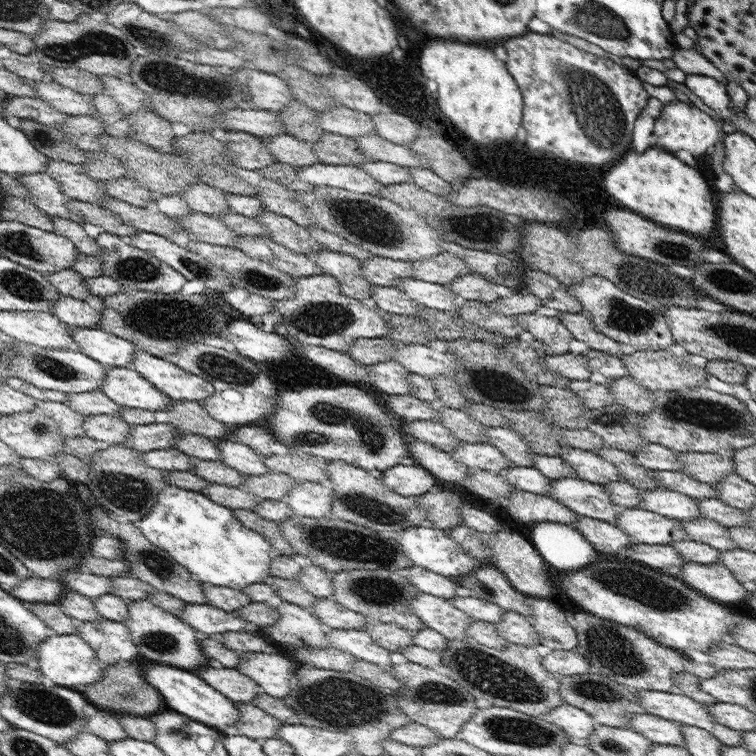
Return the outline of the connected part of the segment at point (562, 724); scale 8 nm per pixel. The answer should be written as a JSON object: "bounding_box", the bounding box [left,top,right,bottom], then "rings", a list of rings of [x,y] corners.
{"bounding_box":[542,702,597,738],"rings":[[[565,702],[552,708],[542,717],[557,725],[569,738],[587,738],[597,726],[594,718]]]}

